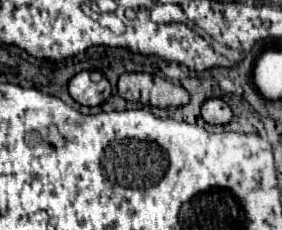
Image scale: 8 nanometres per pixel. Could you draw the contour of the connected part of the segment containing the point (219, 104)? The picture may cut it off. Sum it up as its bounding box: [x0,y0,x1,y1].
[201,98,233,124]

